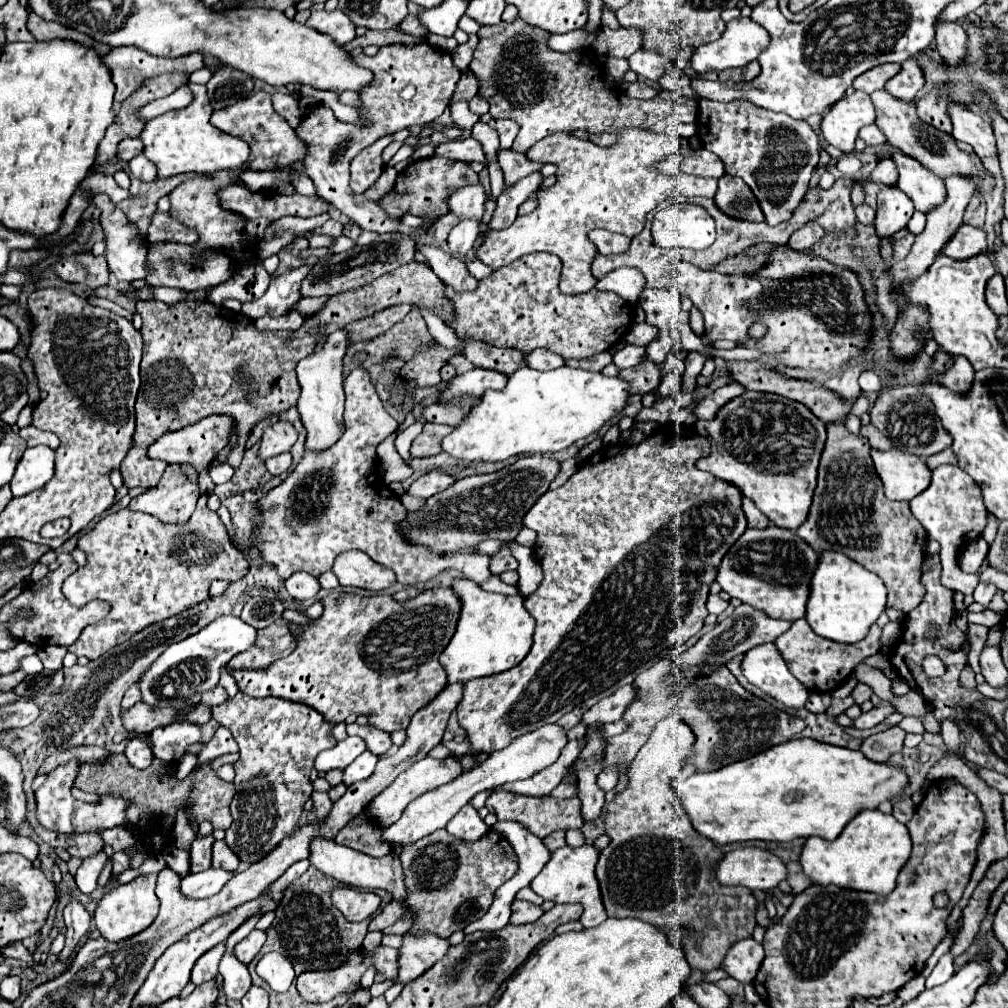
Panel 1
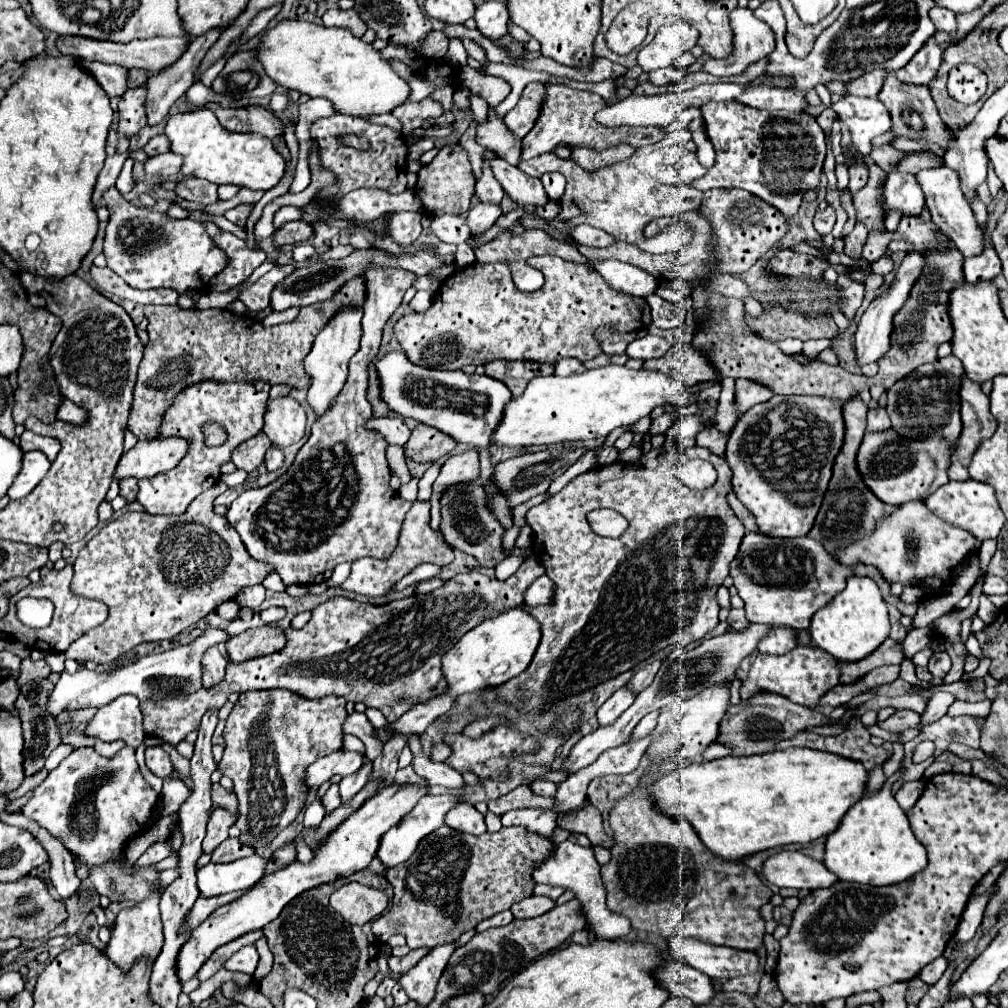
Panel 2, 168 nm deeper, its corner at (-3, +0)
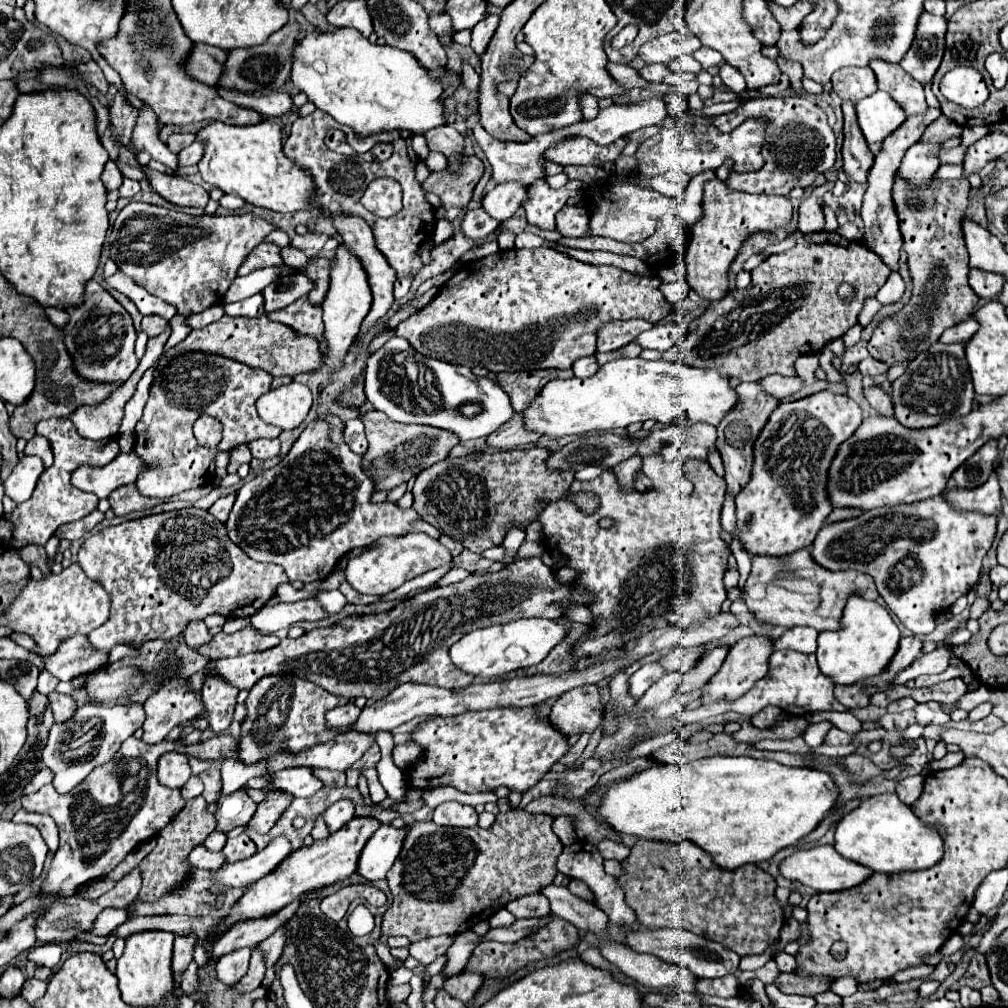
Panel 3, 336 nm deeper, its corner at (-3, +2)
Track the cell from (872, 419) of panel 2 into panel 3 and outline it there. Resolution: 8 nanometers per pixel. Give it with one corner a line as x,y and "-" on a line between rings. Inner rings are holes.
871,386
871,388
863,388
865,398
869,400
869,404
879,410
879,414
883,416
893,416
893,404
891,404
891,396
881,388
881,386

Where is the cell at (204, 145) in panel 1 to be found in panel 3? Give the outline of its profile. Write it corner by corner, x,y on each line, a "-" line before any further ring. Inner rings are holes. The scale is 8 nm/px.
213,122
207,128
197,132
197,140
205,140
207,148
205,154
199,162
199,172
203,176
203,180
215,188
221,188
225,194
233,194
243,198
247,204
253,206
261,206
267,210
275,210
275,212
299,212
305,208
317,208
313,206
313,198
315,198
315,180
313,176
307,174
305,168
299,168
297,164
293,164
293,160
289,160
283,154
281,148
281,134
279,134
279,124
275,122
259,122
253,126
231,126
231,124
223,124
223,122

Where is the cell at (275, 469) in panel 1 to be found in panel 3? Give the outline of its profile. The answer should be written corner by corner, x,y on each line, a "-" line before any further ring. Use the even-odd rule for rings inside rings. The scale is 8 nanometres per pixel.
279,438
257,440
257,442
249,442
247,446
249,446
253,458
259,458
259,460
269,460
269,458
275,458
279,454

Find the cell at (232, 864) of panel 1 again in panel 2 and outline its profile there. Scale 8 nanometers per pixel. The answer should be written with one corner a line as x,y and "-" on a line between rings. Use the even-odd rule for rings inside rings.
227,838
223,844
215,848
215,852
211,854
211,860
223,864
223,862
235,862
235,860
247,858
251,854
253,854
253,848
243,846
237,838

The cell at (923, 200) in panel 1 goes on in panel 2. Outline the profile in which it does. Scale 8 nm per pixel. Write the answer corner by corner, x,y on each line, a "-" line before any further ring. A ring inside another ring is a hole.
937,166
937,168
921,170
915,176
925,194
925,204
931,212
931,220
937,224
937,228
941,228
941,232
947,234
955,242
955,246
963,252
963,256
979,254
983,250
983,230
977,226
971,206
963,198
957,174
947,166

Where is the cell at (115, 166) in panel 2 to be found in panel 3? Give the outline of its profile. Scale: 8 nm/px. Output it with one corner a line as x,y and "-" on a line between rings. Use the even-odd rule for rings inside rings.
143,106
137,118
137,126
133,130
133,144
135,150
147,150
155,160
165,164
171,170
177,170
177,154
167,150
167,146
159,140
159,130
157,130
157,116
149,106

